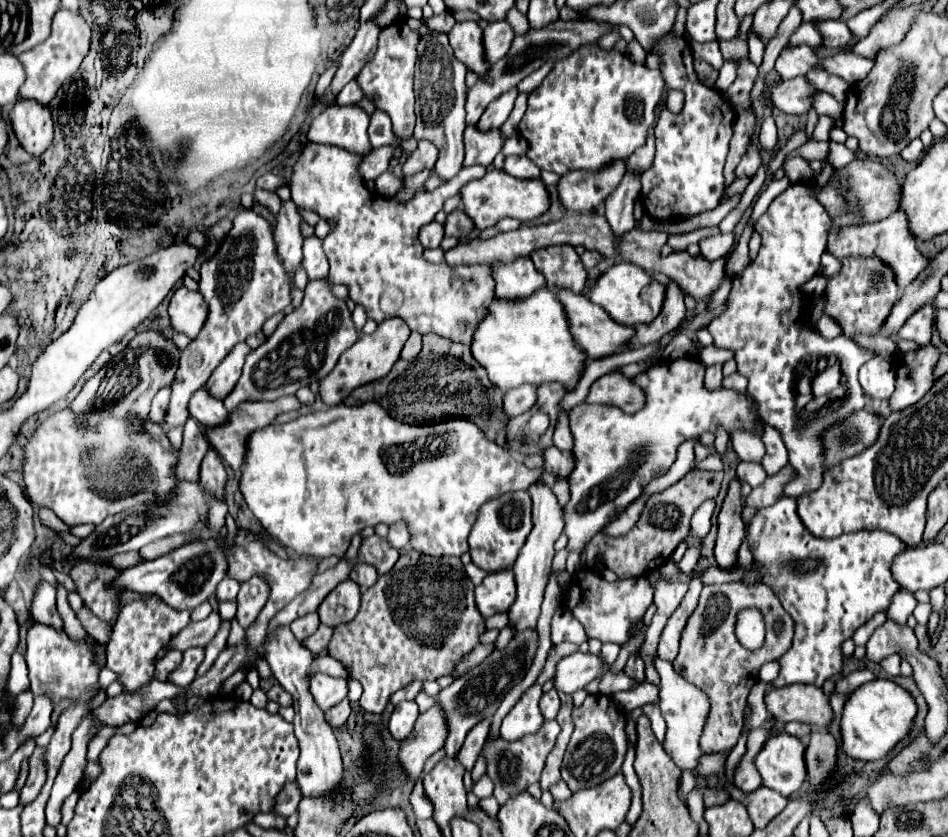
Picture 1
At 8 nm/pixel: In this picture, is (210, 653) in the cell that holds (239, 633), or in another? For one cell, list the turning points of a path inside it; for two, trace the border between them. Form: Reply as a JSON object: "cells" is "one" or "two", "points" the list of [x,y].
{"cells":"two","points":[[226,647],[230,630],[232,629],[232,620]]}

